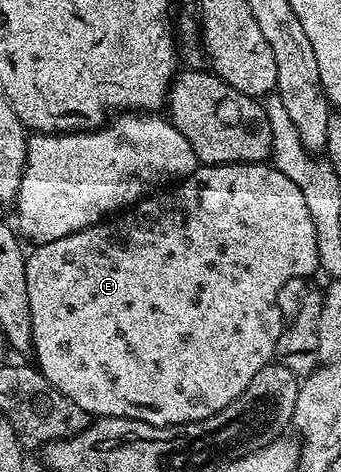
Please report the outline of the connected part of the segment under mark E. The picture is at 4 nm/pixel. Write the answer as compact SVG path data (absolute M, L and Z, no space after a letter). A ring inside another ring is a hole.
M227 162L224 166L199 165L198 169L193 170L187 178L181 179L177 184L171 185L161 192L154 192L143 197L133 206L123 209L117 216L103 220L97 226L89 226L80 232L72 232L72 236L60 236L60 240L35 245L31 250L34 251L29 251L26 259L26 284L28 286L28 312L30 313L30 341L33 357L38 357L38 362L36 361L38 371L56 389L64 392L64 396L68 396L68 400L76 400L76 404L80 404L80 408L84 408L84 412L88 416L94 418L139 418L141 422L147 422L153 426L179 426L185 422L199 422L216 412L220 412L220 408L228 408L228 404L232 404L232 400L236 400L236 396L240 396L244 392L244 388L248 388L248 384L252 384L252 376L256 376L256 372L260 372L260 368L271 365L272 359L275 357L274 349L278 343L278 337L282 335L284 329L282 310L278 307L278 293L281 292L282 286L288 285L293 278L306 278L313 270L319 269L316 224L312 220L308 200L304 198L304 192L292 180L288 180L288 176L284 176L284 172L280 172L274 165L266 162Z

